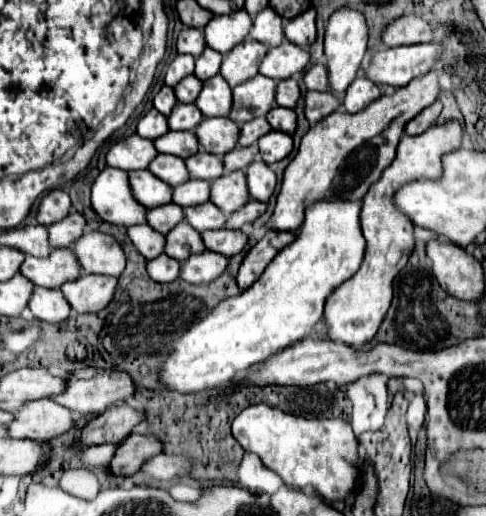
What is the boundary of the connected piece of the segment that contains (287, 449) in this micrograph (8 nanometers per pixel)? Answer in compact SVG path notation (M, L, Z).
M255 404L241 410L235 416L233 436L243 446L245 452L257 454L269 470L275 470L283 478L285 486L297 490L311 486L313 490L317 490L317 494L321 494L327 500L347 498L355 488L359 468L363 464L363 458L357 454L357 438L351 430L351 424L342 418L301 418L301 416L285 414L283 410L271 408L267 404Z

